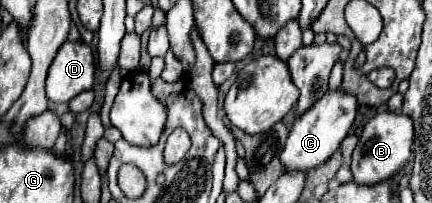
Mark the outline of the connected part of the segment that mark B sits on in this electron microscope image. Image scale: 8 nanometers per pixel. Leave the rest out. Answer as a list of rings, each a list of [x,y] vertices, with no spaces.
[[[396,112],[376,114],[364,126],[364,132],[352,154],[350,168],[352,168],[354,182],[360,186],[372,186],[372,184],[378,184],[382,180],[396,176],[400,170],[404,170],[404,166],[410,160],[412,142],[414,142],[414,126],[412,126],[410,118],[406,118],[404,114],[396,114]]]

